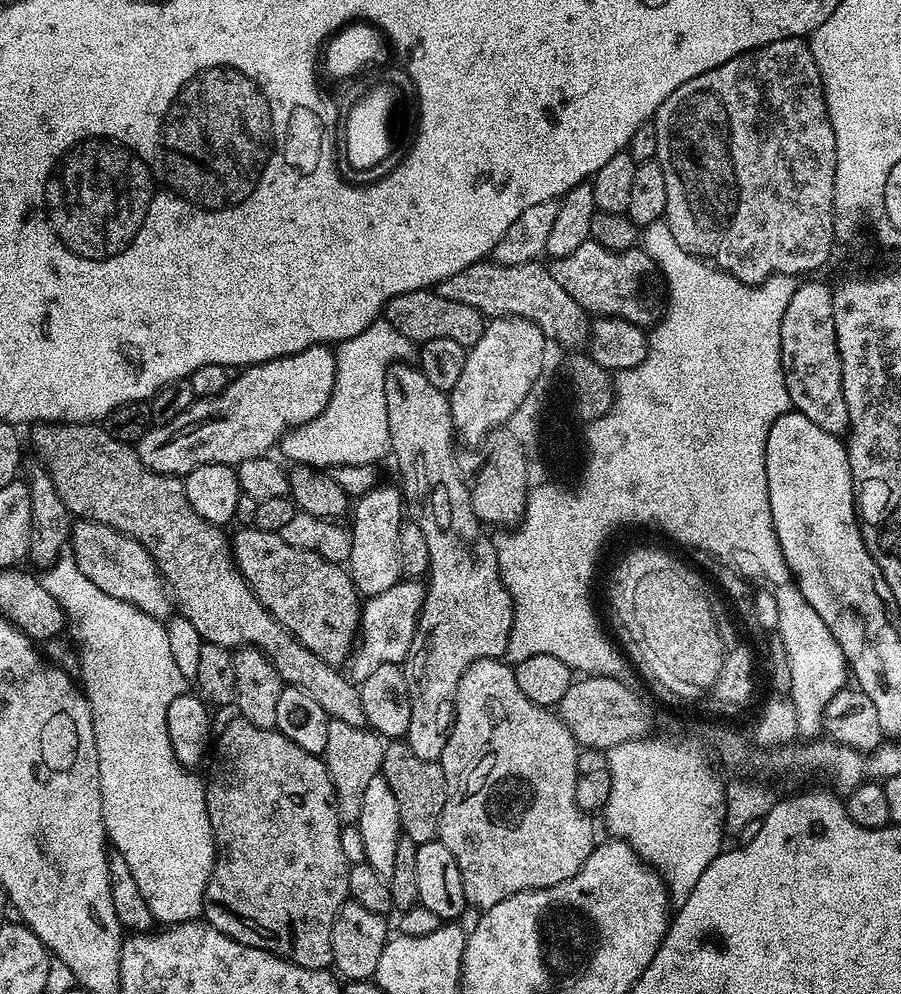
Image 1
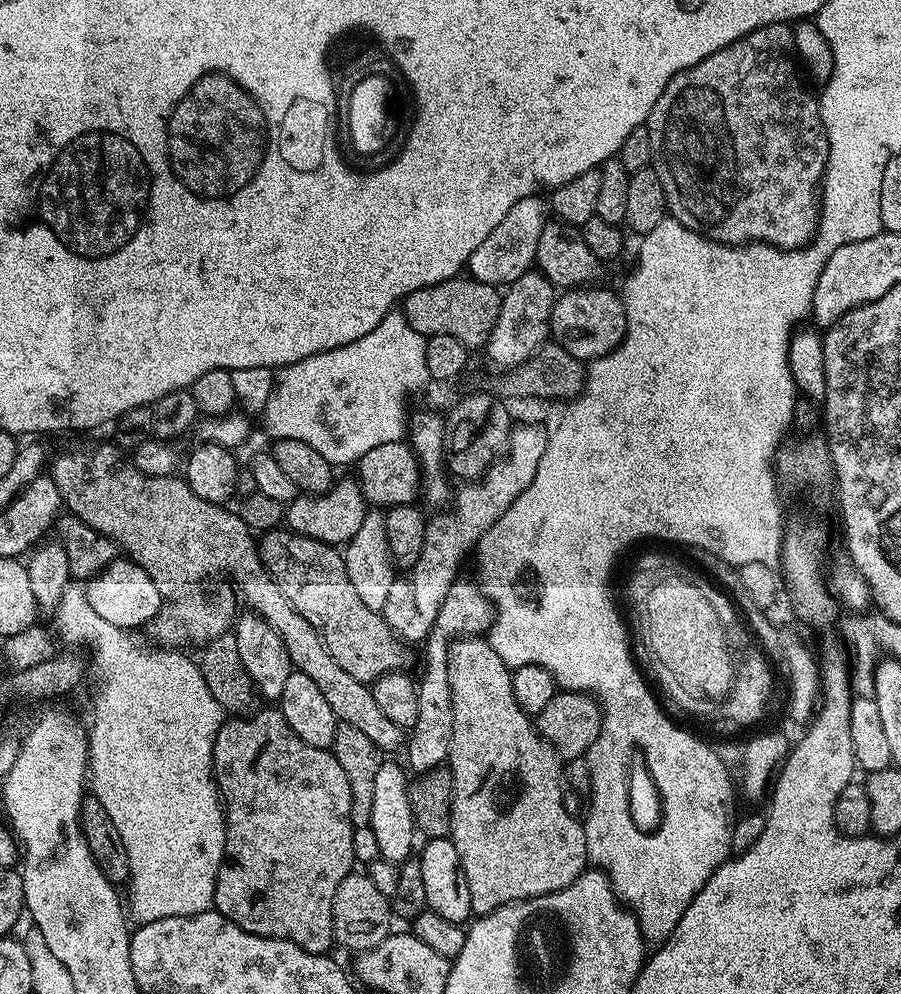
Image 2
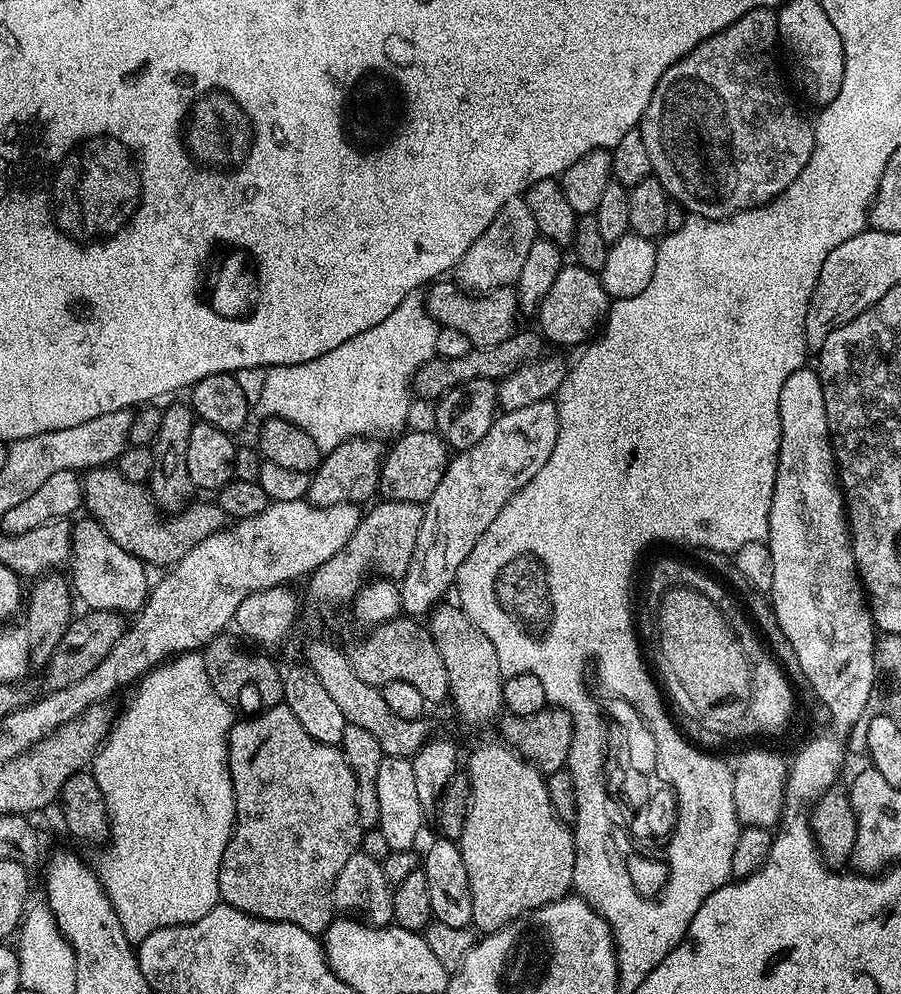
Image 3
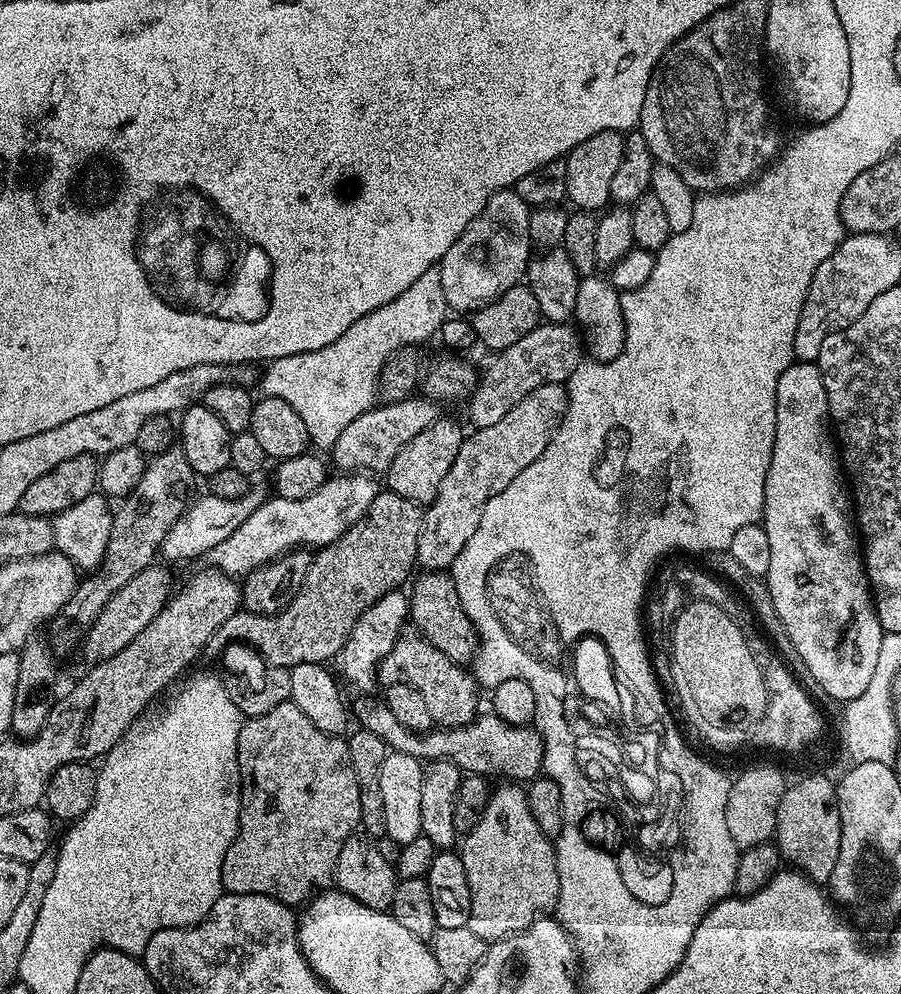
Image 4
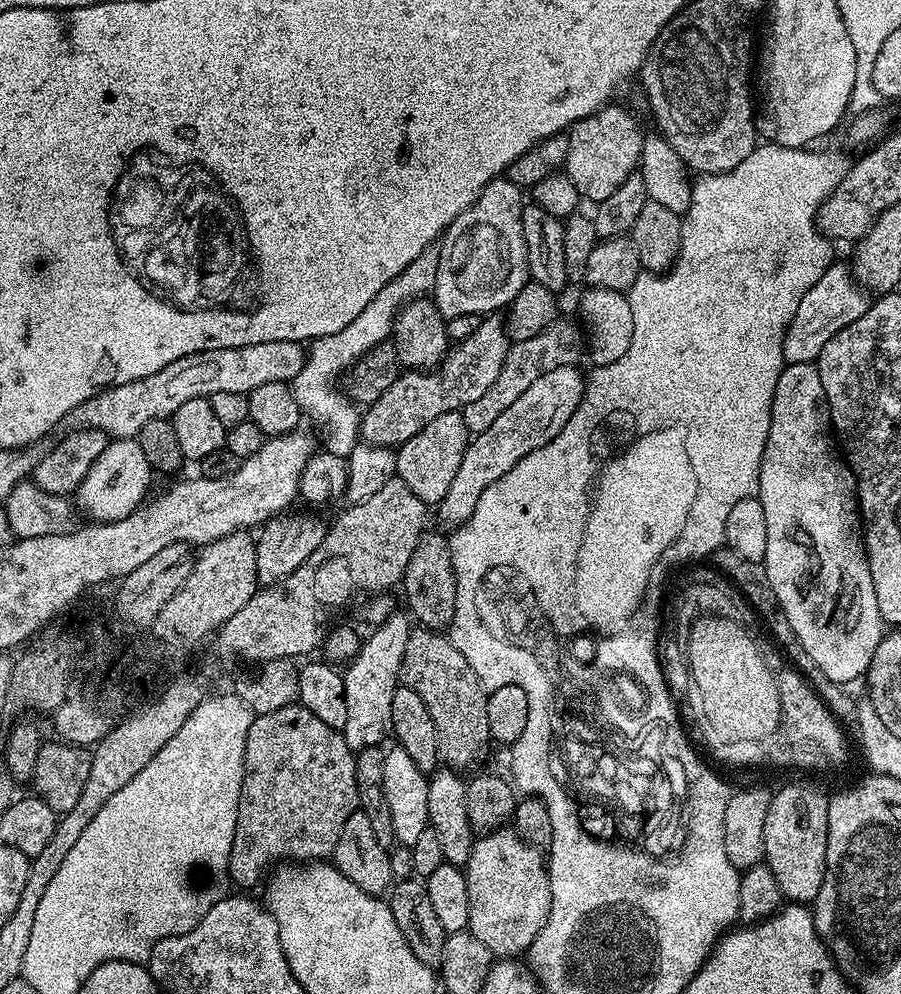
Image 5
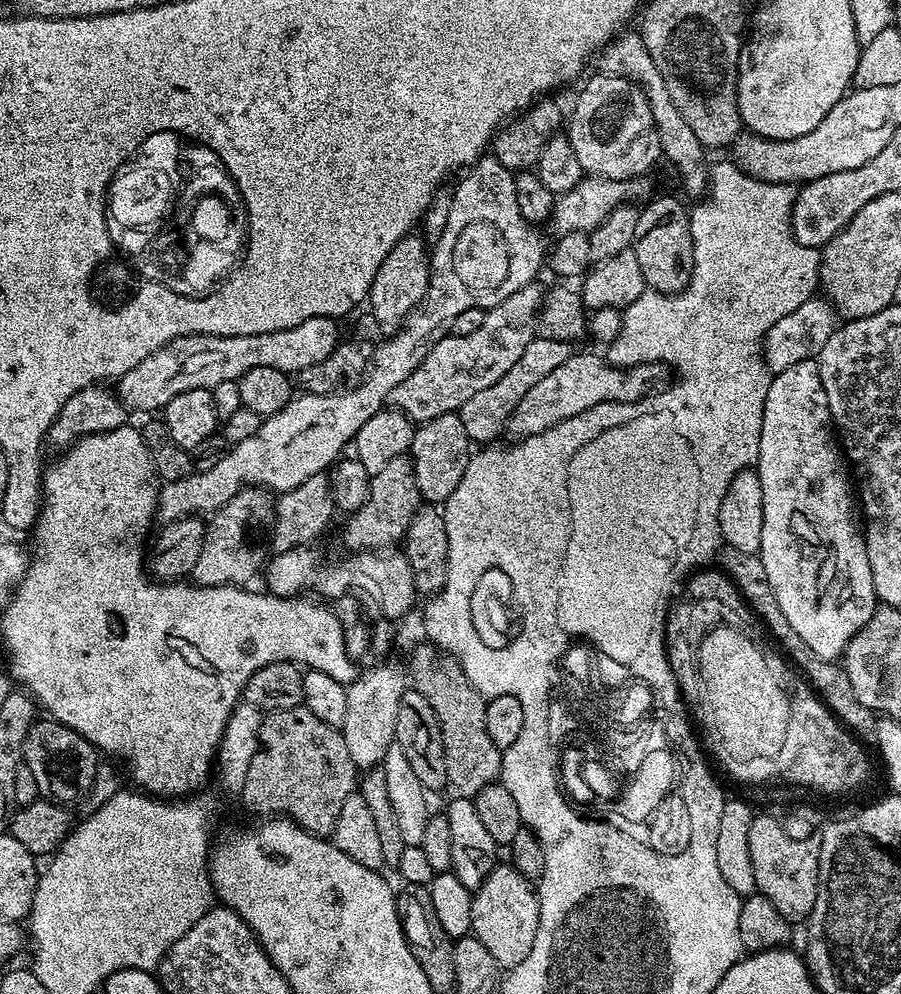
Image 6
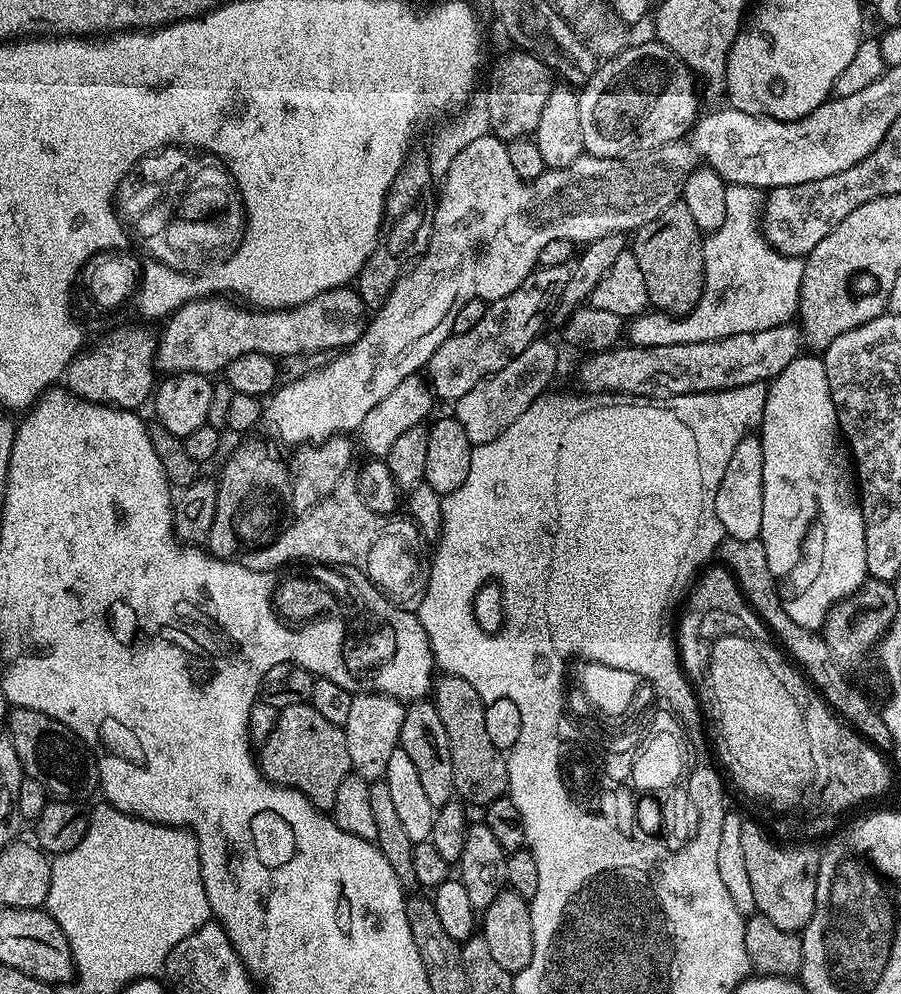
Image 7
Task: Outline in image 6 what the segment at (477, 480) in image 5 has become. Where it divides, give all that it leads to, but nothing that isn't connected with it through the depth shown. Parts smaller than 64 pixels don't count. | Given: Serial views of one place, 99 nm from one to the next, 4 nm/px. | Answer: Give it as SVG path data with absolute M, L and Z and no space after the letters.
M573 351L572 356L562 362L562 366L546 374L546 378L542 378L542 382L535 384L526 393L526 398L518 402L514 414L508 419L507 435L523 438L540 434L566 422L566 418L574 418L599 404L634 404L663 389L669 383L668 372L669 365L663 362L617 366L611 359L603 360L596 352Z

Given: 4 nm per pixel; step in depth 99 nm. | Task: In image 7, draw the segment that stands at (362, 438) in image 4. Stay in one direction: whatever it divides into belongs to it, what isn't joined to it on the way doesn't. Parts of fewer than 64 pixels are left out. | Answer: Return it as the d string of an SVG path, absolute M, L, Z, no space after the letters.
M568 264L537 267L529 274L509 296L503 296L491 301L485 307L478 326L466 330L466 334L453 334L434 350L426 365L427 383L430 385L435 399L455 402L462 398L482 378L490 374L498 374L506 362L518 358L526 346L530 346L541 335L544 324L540 319L551 313L557 307L560 292L572 277L572 270Z

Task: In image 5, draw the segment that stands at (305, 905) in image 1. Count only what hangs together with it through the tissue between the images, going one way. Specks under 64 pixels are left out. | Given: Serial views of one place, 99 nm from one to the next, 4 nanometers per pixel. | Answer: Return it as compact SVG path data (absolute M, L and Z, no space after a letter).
M299 702L282 706L282 710L253 715L250 734L246 734L242 794L238 798L238 822L228 859L229 881L233 885L241 884L248 888L260 879L263 881L269 875L270 869L281 862L327 861L334 846L338 846L338 834L342 834L346 818L357 812L359 802L354 749L344 741L341 729L326 726L326 722L314 718L314 714L310 714L310 710L303 708Z

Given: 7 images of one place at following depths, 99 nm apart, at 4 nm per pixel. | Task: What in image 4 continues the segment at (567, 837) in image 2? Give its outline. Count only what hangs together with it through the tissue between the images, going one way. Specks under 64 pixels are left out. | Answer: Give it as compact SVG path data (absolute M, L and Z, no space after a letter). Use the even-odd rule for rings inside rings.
M421 571L411 581L412 592L408 596L408 610L411 623L421 636L426 637L446 658L456 664L467 665L468 659L478 652L478 637L476 628L470 622L466 610L462 610L462 598L458 598L458 590L454 586L451 575L447 571ZM417 579L417 580L416 580ZM416 580L416 581L415 581ZM516 782L501 784L504 784L501 788L493 787L478 826L467 832L459 849L466 866L466 882L470 882L470 918L467 928L474 930L474 934L486 942L504 940L507 936L526 930L535 920L545 919L555 913L560 889L555 843L542 834L542 830L538 830L538 822L534 822L534 814L530 814L527 791Z

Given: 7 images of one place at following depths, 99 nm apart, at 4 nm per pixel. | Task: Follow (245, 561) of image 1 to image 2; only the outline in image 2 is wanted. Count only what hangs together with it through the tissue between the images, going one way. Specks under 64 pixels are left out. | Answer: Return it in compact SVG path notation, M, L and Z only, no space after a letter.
M273 530L263 533L259 537L258 547L260 549L260 561L264 568L272 576L272 581L290 598L290 606L318 630L326 650L346 670L346 674L358 678L360 684L371 685L378 678L382 678L388 672L399 672L407 669L412 656L408 653L409 645L401 640L392 628L384 621L380 612L370 610L370 606L363 604L358 599L358 594L354 594L354 586L350 583L350 574L346 574L346 562L339 547L323 544L321 540L315 540L309 536L299 536L297 532L291 530Z

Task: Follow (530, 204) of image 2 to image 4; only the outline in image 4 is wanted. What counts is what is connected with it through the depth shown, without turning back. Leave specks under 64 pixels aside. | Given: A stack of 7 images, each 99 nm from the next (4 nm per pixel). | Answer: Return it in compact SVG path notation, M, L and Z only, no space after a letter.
M514 190L495 192L482 214L478 214L458 242L446 250L438 267L449 309L473 314L525 279L528 261L534 256L529 211L530 206Z

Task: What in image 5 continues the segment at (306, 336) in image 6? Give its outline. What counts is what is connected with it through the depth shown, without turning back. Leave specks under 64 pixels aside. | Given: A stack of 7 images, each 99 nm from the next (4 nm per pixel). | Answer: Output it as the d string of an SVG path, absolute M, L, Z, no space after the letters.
M301 341L258 342L258 346L242 346L226 350L206 350L190 354L162 366L158 374L138 378L134 382L113 384L94 394L82 406L74 406L66 414L63 427L68 430L97 428L109 438L135 438L146 422L166 420L173 416L190 398L213 396L221 390L247 394L265 382L290 382L302 370L306 348Z

